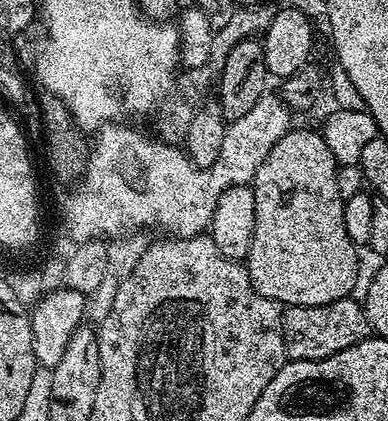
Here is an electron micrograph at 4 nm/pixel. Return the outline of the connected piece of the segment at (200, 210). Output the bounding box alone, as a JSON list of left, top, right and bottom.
[66,95,292,245]

